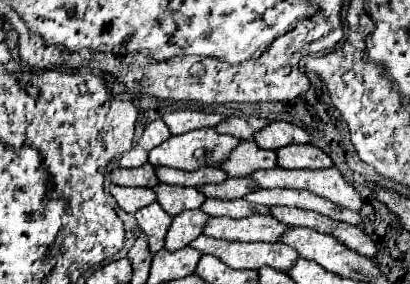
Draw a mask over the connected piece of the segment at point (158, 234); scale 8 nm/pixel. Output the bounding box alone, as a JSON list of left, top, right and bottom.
[136,202,172,254]

